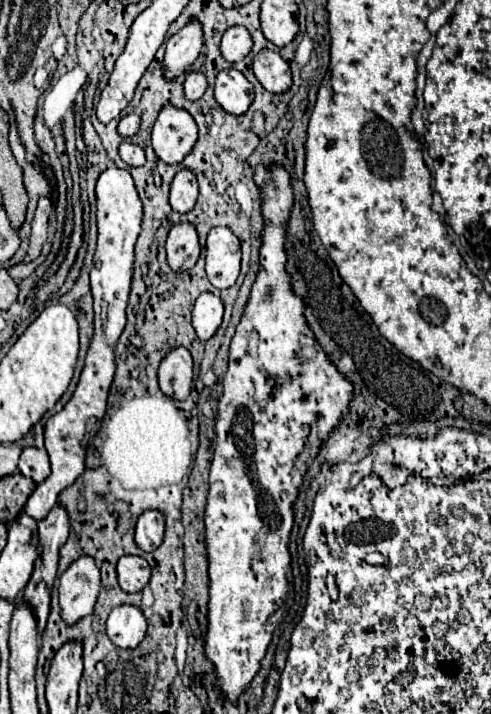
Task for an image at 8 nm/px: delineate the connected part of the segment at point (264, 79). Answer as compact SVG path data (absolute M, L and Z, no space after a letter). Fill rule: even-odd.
M262 49L252 59L252 71L260 85L270 93L284 93L292 85L292 73L288 63L270 49Z

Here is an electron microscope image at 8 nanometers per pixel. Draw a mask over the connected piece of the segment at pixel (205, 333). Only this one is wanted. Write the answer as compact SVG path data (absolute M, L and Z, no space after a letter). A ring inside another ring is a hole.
M202 293L196 299L192 311L192 327L196 329L200 341L208 341L216 333L216 329L222 323L222 313L224 305L214 293Z

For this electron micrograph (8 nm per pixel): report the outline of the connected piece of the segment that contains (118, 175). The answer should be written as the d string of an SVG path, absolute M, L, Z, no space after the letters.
M108 167L106 171L100 173L96 181L96 219L98 219L98 245L94 253L94 267L90 269L90 285L94 299L94 337L90 341L86 363L72 399L64 405L60 413L50 417L44 427L44 443L50 457L52 473L44 483L36 487L36 491L28 497L24 505L24 513L28 509L28 515L34 517L36 521L48 515L48 511L58 503L60 491L70 487L76 481L76 477L84 471L86 447L94 437L92 431L86 429L100 427L100 421L104 419L106 413L106 397L116 371L114 349L126 325L134 243L140 235L140 223L142 223L142 203L140 197L136 195L136 187L128 171L118 167Z

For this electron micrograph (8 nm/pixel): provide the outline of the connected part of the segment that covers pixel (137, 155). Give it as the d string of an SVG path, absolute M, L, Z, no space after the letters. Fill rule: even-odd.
M122 143L118 147L118 153L120 153L120 159L130 165L130 167L140 167L144 165L146 157L144 157L144 149L138 147L138 145L132 145L132 143Z

